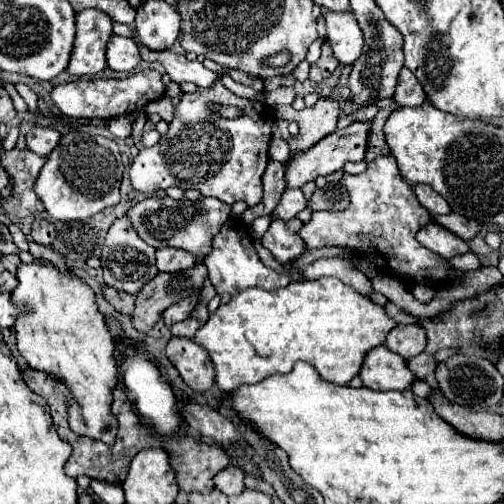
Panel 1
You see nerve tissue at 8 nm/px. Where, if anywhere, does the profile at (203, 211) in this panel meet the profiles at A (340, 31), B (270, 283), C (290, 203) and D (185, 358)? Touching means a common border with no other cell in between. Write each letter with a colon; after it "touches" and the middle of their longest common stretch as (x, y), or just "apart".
A: apart
B: touches (216, 233)
C: apart
D: apart

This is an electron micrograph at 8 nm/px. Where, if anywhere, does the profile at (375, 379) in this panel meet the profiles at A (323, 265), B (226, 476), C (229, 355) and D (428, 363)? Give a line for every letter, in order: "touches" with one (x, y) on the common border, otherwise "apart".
A: apart
B: apart
C: touches (365, 355)
D: touches (409, 369)

